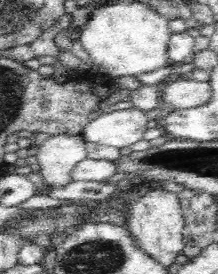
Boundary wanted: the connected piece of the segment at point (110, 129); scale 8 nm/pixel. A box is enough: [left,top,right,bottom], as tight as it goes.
[81,106,147,152]

